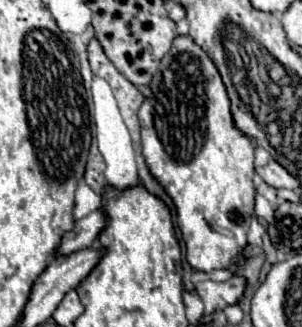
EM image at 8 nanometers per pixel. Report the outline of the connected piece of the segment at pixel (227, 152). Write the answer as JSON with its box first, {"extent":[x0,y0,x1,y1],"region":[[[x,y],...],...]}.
{"extent":[138,35,254,273],"region":[[[184,35],[174,39],[172,49],[160,61],[150,89],[152,99],[146,99],[138,109],[142,125],[142,155],[152,177],[164,187],[176,205],[176,223],[184,235],[186,259],[196,271],[210,273],[214,269],[230,269],[242,259],[246,233],[254,213],[254,141],[236,129],[218,69],[190,37]]]}

